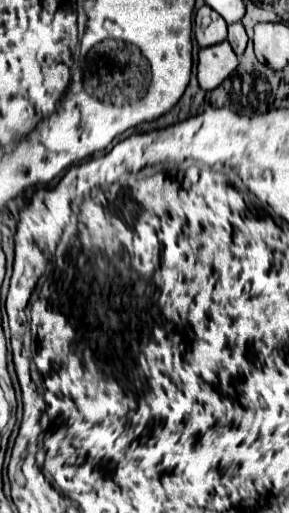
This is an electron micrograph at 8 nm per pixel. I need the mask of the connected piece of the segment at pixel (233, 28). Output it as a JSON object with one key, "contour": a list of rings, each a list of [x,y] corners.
{"contour":[[[240,22],[228,26],[228,42],[230,42],[232,50],[236,50],[238,56],[244,52],[246,42],[248,42],[248,36],[246,36],[246,30],[244,30],[244,26]]]}

